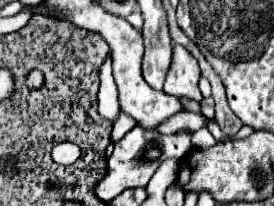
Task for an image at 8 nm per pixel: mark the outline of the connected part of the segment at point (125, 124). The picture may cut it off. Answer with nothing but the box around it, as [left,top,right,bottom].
[111,113,133,145]

